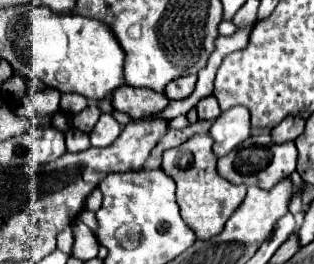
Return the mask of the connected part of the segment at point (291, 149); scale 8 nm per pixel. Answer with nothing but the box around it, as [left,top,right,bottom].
[217,134,297,188]

